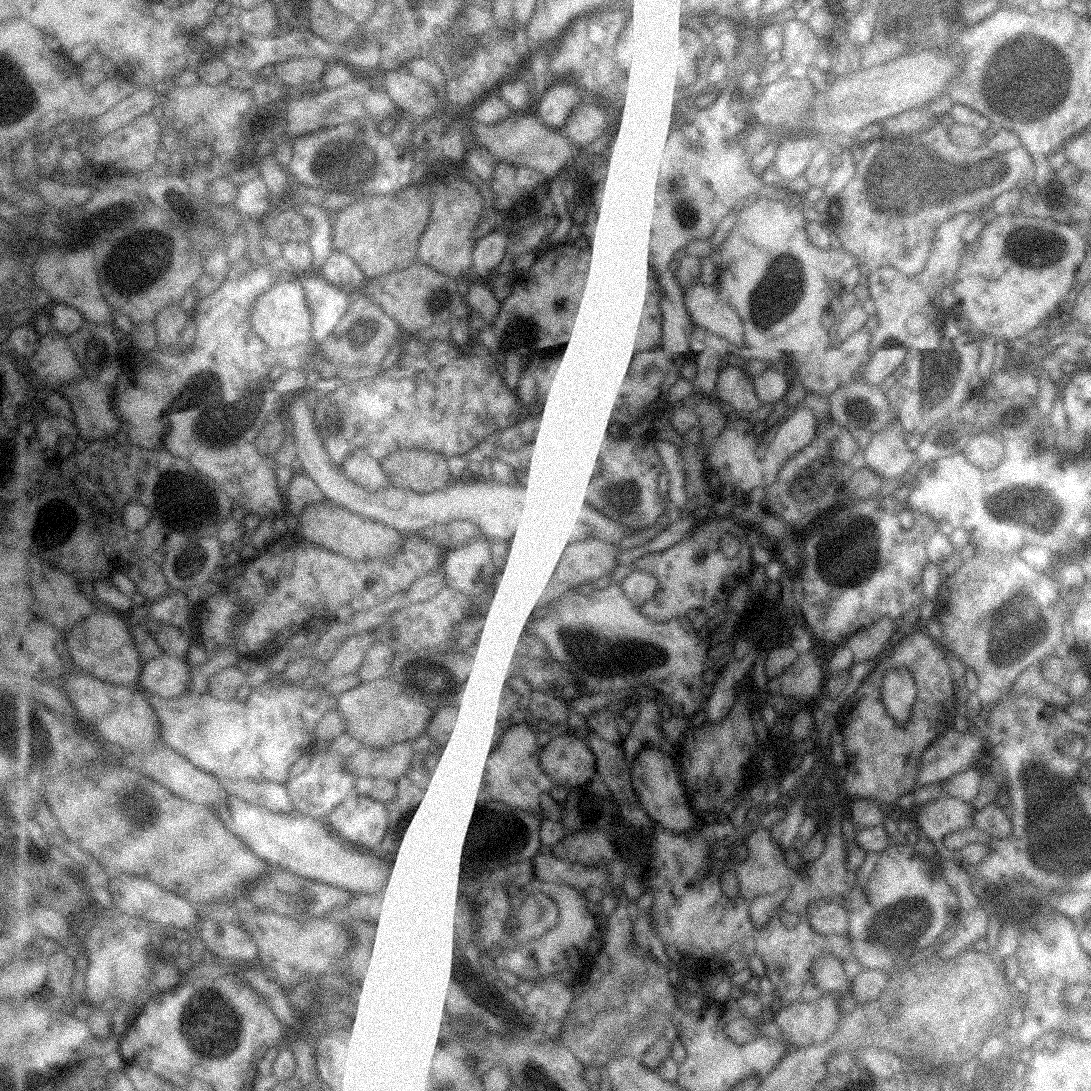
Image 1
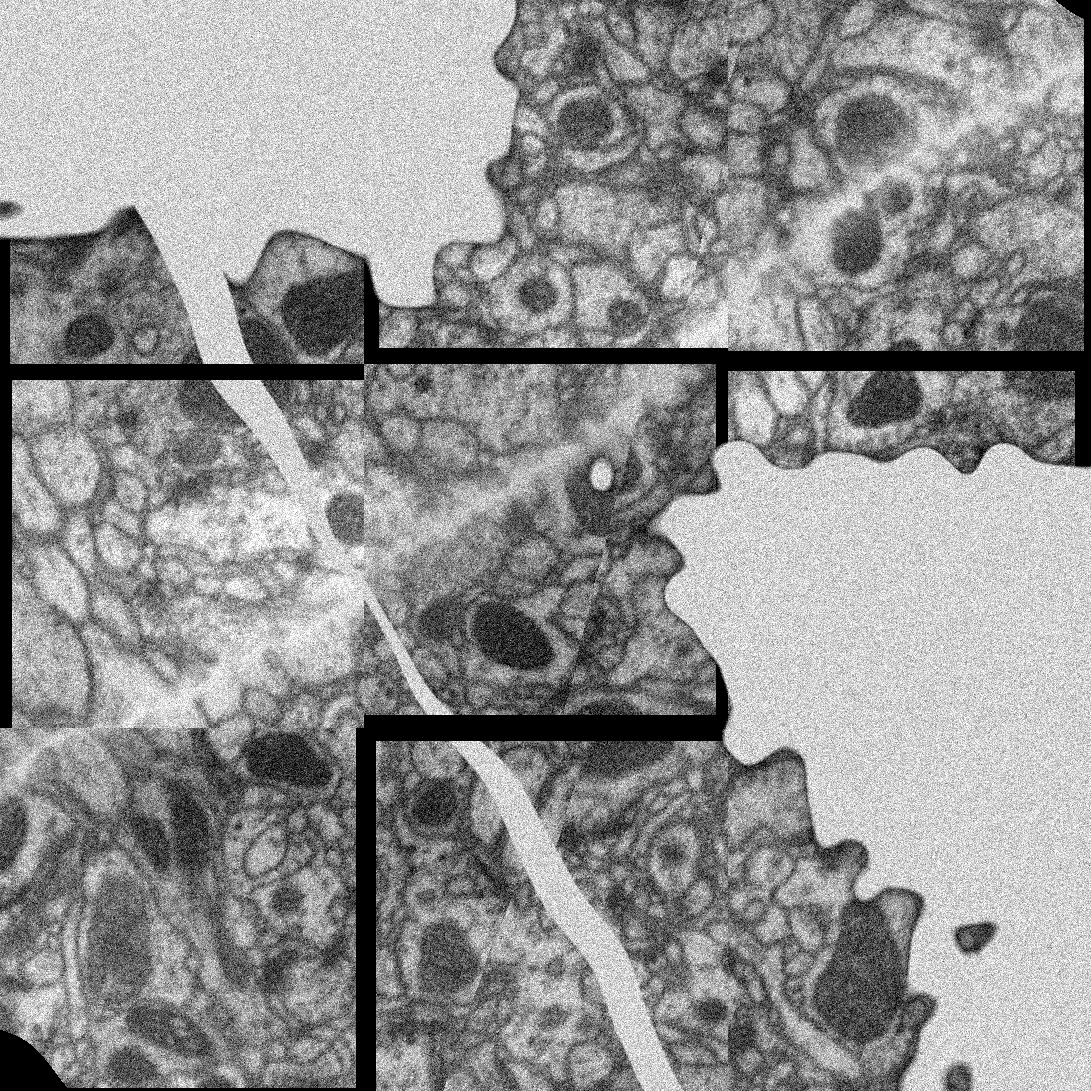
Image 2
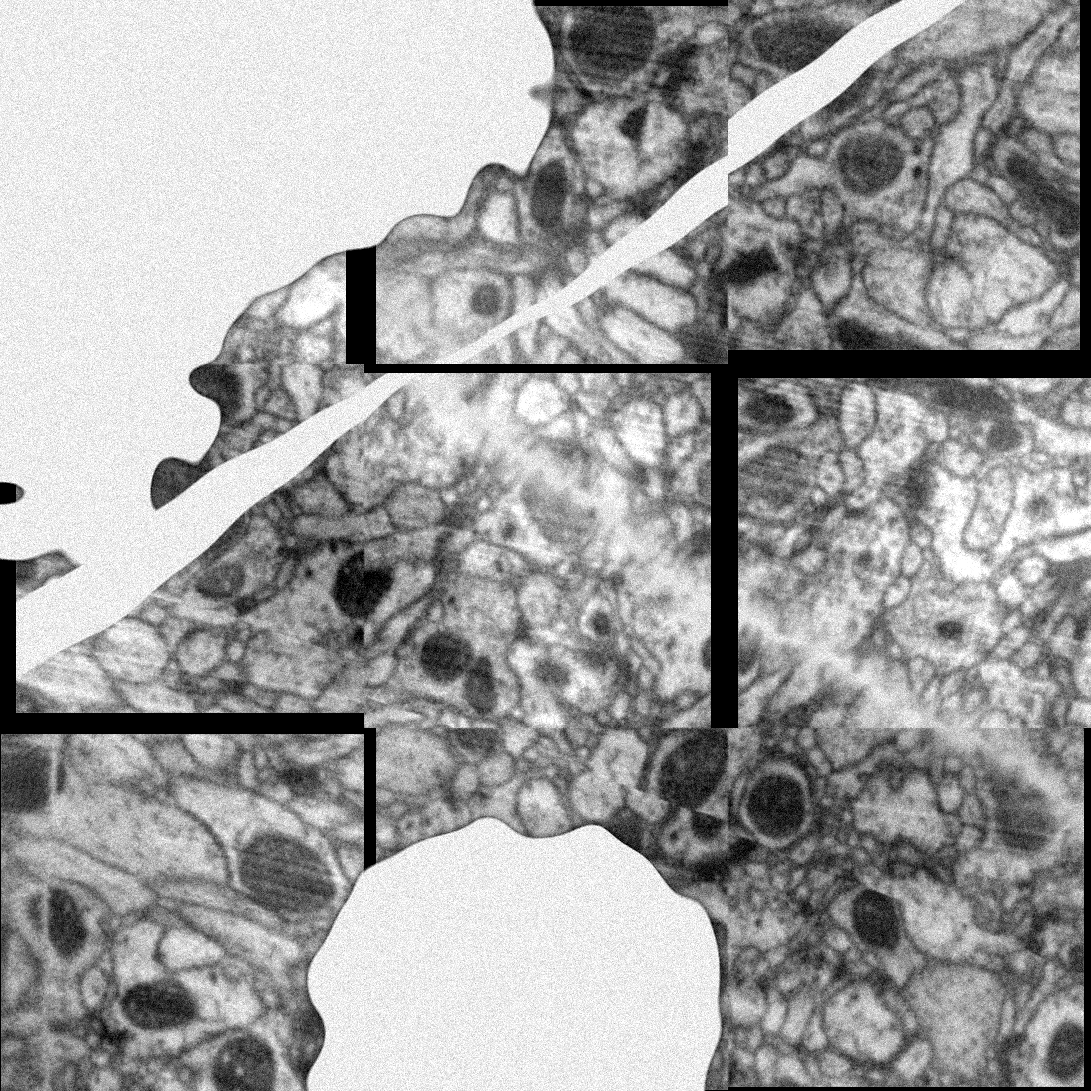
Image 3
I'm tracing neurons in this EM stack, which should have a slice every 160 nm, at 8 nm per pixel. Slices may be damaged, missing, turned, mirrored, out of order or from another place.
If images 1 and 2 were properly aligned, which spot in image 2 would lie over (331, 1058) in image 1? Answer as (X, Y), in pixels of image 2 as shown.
(91, 930)

